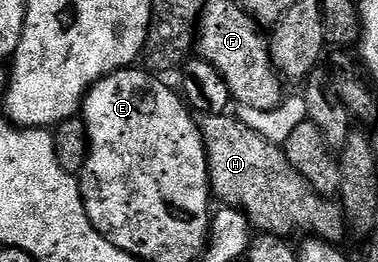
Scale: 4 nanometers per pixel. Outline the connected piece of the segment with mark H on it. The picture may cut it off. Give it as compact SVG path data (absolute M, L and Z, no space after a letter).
M201 116L198 121L208 160L211 196L215 200L217 197L221 206L239 207L247 214L249 226L264 235L288 239L295 229L304 233L300 235L312 235L317 232L316 225L332 228L336 233L345 232L346 222L339 204L332 199L323 203L317 200L318 195L292 165L285 164L284 171L272 178L276 161L284 161L283 148L279 144L271 145L258 130L230 116Z

